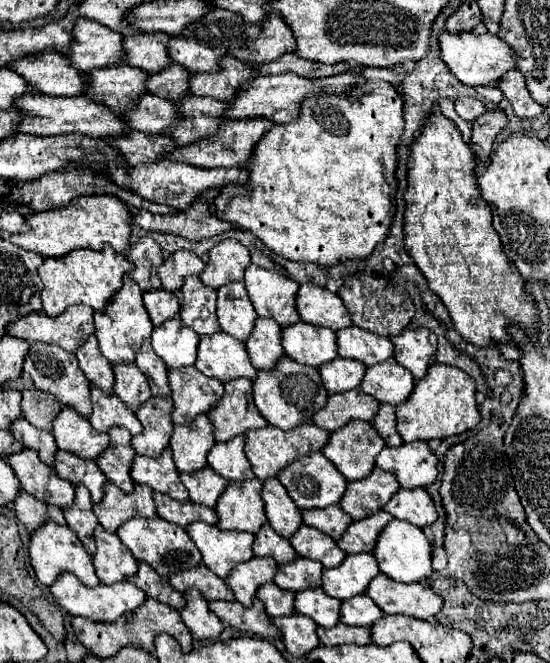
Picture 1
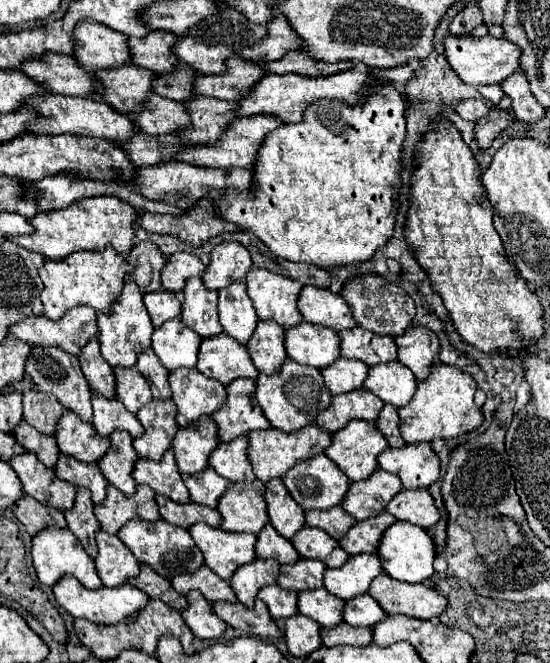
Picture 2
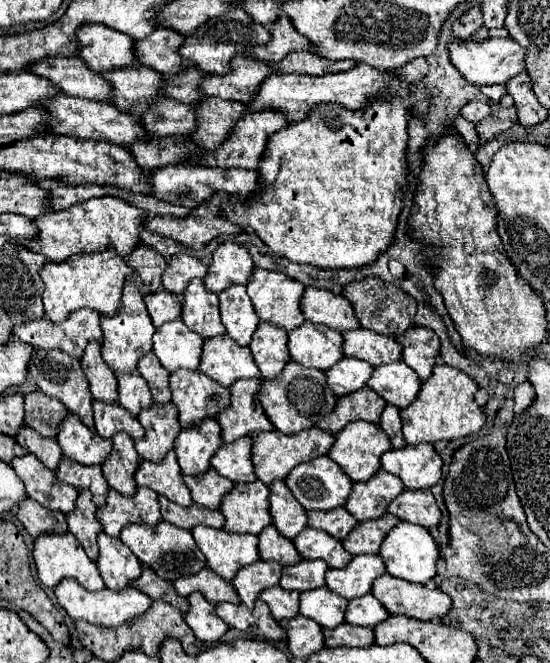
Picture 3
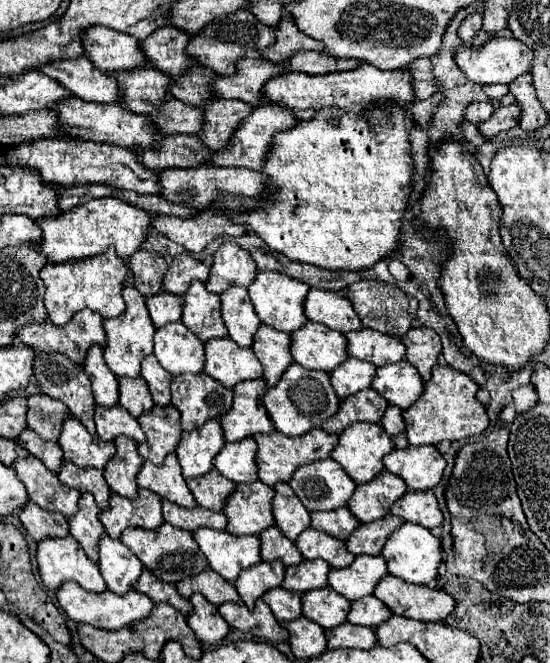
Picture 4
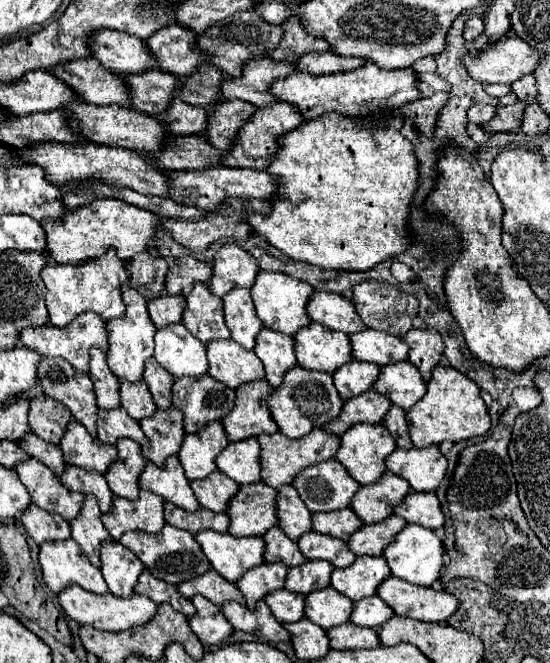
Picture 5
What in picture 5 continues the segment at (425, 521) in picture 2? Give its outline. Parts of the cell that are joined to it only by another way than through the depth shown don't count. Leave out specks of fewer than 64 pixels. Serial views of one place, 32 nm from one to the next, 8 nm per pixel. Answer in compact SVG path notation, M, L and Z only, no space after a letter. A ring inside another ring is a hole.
M410 492L394 508L394 514L402 516L410 524L420 524L428 530L436 530L446 524L446 516L434 492Z

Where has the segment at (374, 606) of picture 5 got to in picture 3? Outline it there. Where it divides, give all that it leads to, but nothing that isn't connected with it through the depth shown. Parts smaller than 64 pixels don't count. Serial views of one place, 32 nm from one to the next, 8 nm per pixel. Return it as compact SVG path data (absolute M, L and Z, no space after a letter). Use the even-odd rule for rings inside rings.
M366 594L358 600L350 600L346 610L346 622L354 626L374 628L376 624L384 622L388 616L390 616L388 610L382 608L382 604L372 594Z

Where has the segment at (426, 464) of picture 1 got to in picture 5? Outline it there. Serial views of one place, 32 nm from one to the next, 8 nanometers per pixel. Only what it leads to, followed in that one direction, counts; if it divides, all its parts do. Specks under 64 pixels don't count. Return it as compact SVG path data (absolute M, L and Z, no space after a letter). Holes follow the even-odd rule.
M438 446L430 448L410 448L394 450L386 458L386 468L408 480L416 492L432 492L444 480L448 470L448 460Z

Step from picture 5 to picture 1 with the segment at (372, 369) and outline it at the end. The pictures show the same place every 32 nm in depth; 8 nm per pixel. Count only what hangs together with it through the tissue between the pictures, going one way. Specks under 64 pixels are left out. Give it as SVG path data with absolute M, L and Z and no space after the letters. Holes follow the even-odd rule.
M336 358L324 364L324 368L320 368L320 376L328 394L340 394L358 388L360 380L364 378L364 372L366 372L364 364L348 358Z

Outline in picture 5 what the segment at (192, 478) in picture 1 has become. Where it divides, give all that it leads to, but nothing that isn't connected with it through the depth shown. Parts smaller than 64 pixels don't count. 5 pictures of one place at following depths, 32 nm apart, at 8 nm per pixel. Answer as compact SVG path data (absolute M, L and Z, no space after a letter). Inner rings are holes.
M212 472L212 476L204 480L194 480L190 482L192 490L196 492L198 502L212 510L212 512L226 512L228 504L232 500L232 494L240 490L240 484L236 484L232 478L224 476L222 472Z

